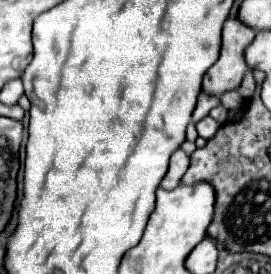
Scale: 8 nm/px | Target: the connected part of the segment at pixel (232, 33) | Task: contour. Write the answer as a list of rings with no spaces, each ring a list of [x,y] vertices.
[[[229,18],[223,26],[223,46],[219,60],[209,68],[203,78],[203,90],[213,96],[221,96],[223,92],[239,88],[243,74],[247,70],[245,64],[245,48],[253,42],[255,30],[245,26],[237,18]]]

